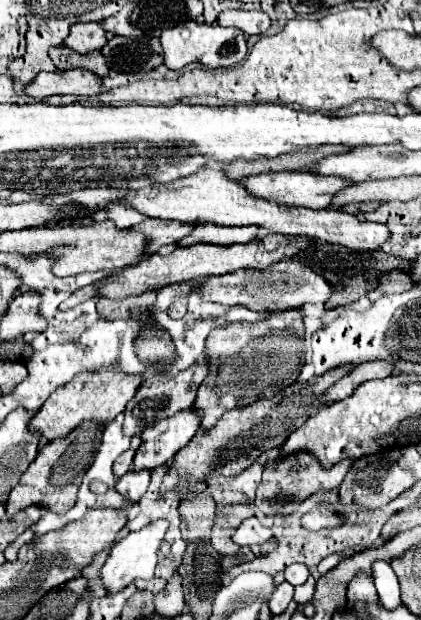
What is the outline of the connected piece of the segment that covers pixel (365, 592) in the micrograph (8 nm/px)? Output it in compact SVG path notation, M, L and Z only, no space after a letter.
M358 575L350 585L348 585L348 599L350 601L364 601L364 603L376 603L378 595L374 589L374 581L366 575Z

